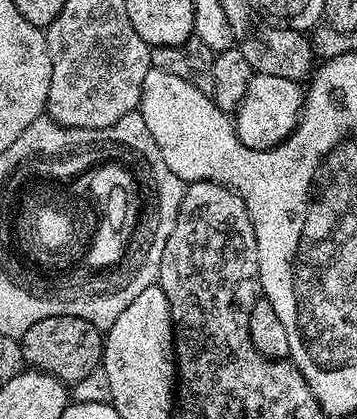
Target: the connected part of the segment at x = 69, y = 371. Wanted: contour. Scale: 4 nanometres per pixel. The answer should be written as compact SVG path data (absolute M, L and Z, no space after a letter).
M50 317L34 322L26 334L18 337L25 365L37 372L58 378L65 386L81 382L95 368L101 367L104 358L105 333L80 317Z

